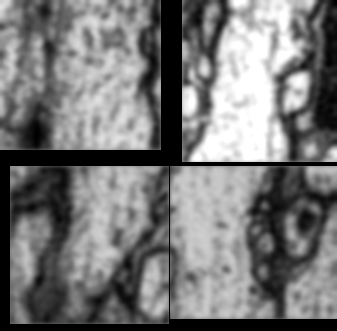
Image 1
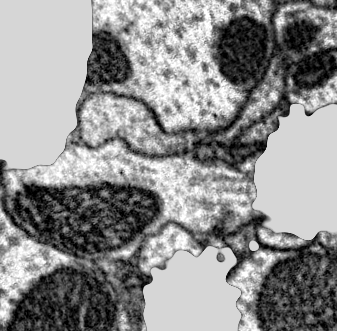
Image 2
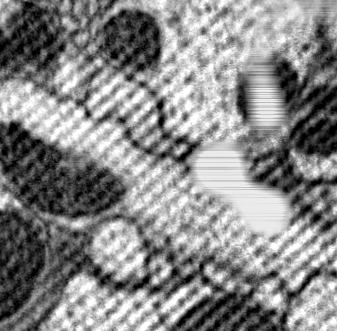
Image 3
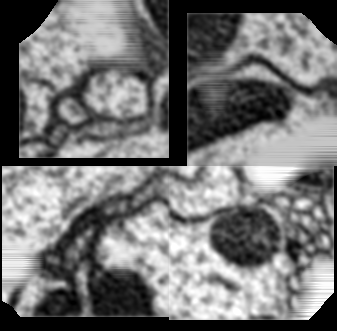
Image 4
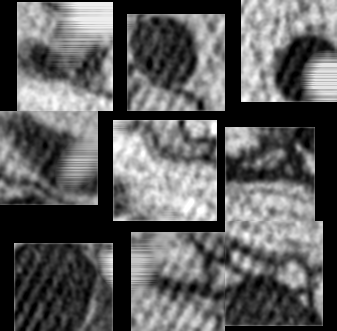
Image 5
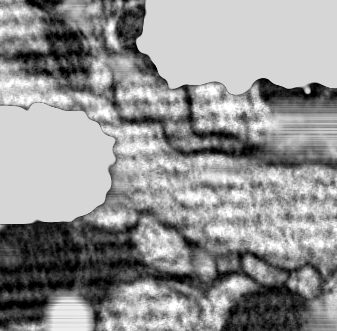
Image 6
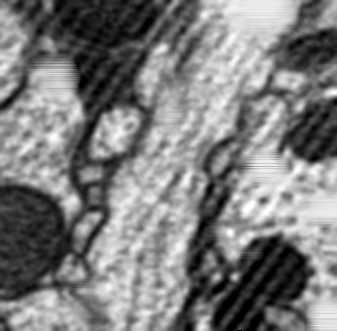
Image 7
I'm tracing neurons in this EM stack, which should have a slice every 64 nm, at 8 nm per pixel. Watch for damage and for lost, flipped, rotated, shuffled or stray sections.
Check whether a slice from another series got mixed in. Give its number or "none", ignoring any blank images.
1

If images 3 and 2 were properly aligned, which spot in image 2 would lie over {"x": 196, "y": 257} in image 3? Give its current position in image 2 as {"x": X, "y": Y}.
{"x": 249, "y": 232}

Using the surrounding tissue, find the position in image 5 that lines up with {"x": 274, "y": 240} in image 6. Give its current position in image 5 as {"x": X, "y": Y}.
{"x": 260, "y": 235}

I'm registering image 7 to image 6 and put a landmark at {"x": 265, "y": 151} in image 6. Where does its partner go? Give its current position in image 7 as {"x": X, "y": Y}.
{"x": 205, "y": 239}

